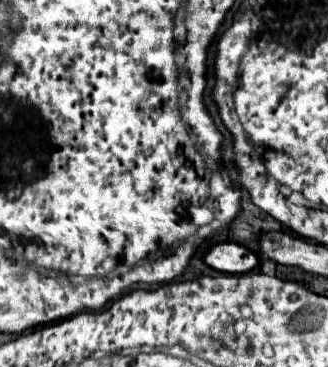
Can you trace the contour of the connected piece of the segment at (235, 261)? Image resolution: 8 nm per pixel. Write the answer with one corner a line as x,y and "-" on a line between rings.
234,242
212,244
206,250
202,260
210,268
220,270
220,272
228,272
228,274
246,274
258,266
258,254
254,254

